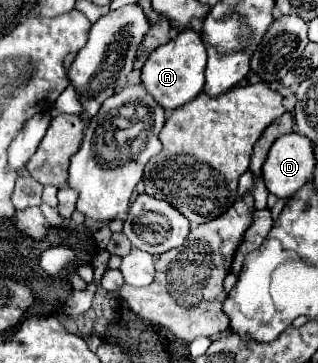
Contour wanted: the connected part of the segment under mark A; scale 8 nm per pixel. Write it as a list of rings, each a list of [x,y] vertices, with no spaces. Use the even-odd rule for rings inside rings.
[[[186,29],[176,39],[170,39],[166,45],[160,45],[156,51],[150,53],[146,65],[142,67],[142,85],[144,89],[166,109],[168,113],[182,107],[184,103],[192,101],[204,87],[204,67],[206,67],[206,49],[202,37]]]

